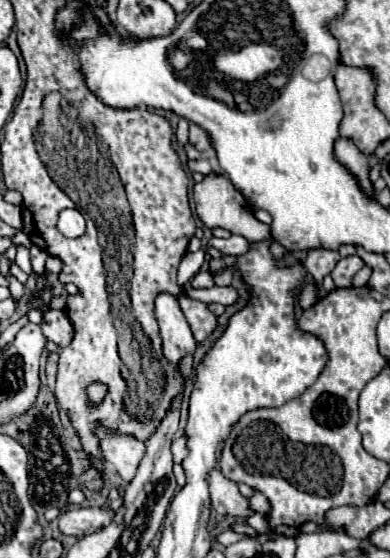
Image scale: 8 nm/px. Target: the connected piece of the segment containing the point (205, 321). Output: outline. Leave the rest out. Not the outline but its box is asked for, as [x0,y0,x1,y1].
[179,294,219,344]

